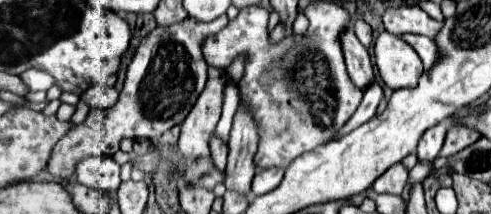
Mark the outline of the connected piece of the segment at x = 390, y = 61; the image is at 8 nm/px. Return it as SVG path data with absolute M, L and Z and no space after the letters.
M382 31L376 37L374 57L382 81L394 91L402 87L416 87L424 73L422 61L414 49L402 37L388 31Z

